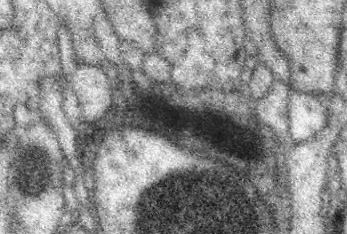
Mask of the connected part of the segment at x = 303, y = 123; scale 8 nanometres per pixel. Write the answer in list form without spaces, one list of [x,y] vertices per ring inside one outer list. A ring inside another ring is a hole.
[[[291,89],[287,99],[288,133],[291,143],[308,141],[326,123],[327,111],[316,99],[315,93],[304,93]]]

